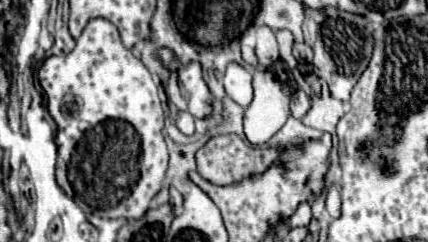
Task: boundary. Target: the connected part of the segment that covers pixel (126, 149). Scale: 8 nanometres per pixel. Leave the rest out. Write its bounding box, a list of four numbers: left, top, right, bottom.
[39,18,169,218]

